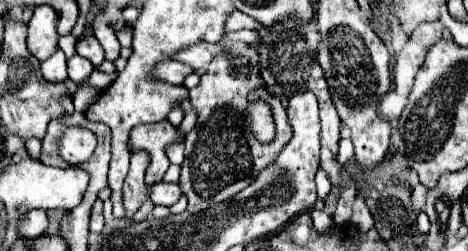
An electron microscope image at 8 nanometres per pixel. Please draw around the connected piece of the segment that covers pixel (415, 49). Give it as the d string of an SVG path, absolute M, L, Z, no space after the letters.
M431 21L431 23L421 23L417 27L409 41L405 43L401 55L397 55L395 65L393 65L393 81L395 81L395 91L401 95L409 95L413 87L413 79L419 71L419 67L425 61L425 55L431 45L435 45L441 39L443 25L441 21Z

